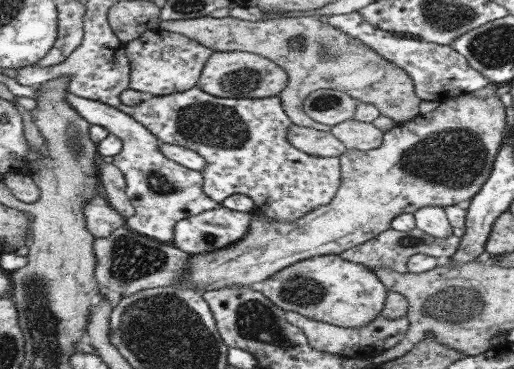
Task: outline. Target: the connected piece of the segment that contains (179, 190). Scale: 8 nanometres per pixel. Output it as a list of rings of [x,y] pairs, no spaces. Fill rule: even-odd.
[[[67,92],[67,102],[91,125],[101,125],[110,134],[122,141],[122,150],[114,157],[113,164],[120,169],[127,185],[127,196],[135,208],[133,217],[126,218],[126,227],[153,237],[160,242],[170,243],[174,237],[174,227],[185,218],[220,207],[202,189],[202,173],[170,161],[160,151],[160,141],[139,121],[127,113],[85,97]]]

